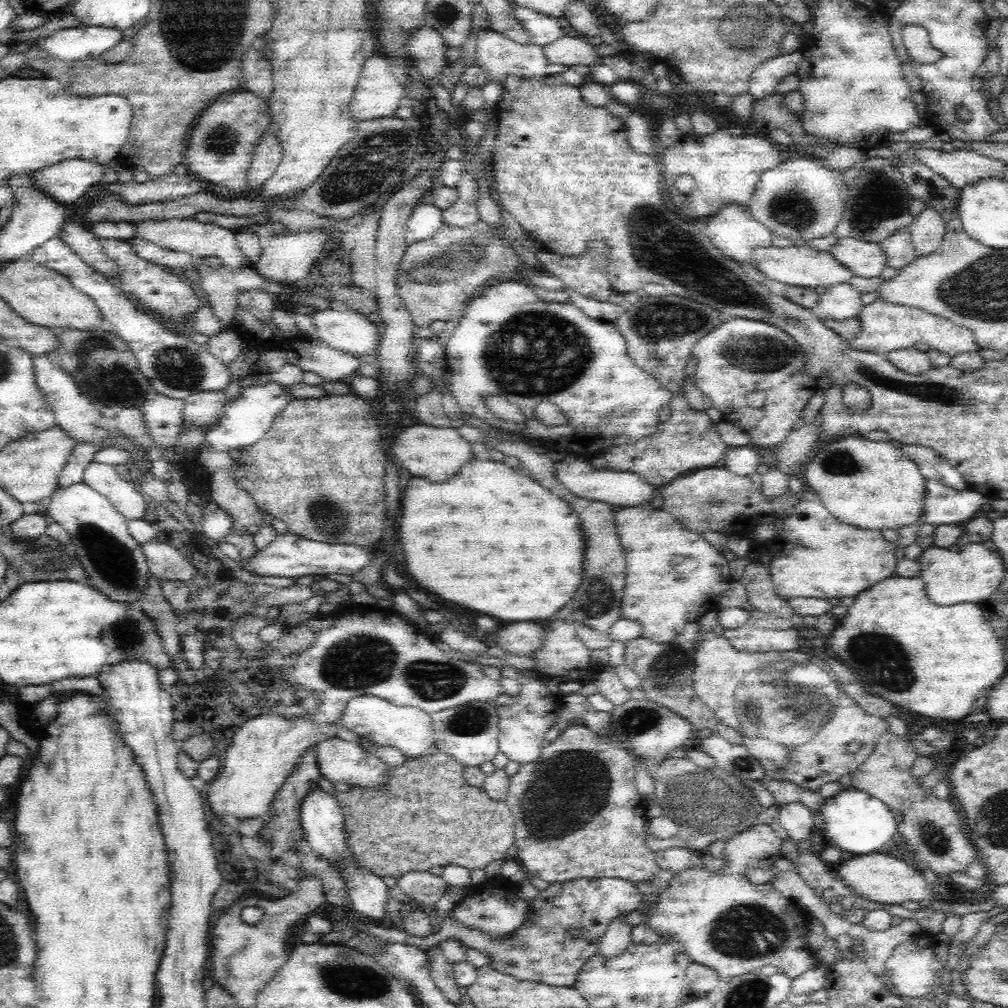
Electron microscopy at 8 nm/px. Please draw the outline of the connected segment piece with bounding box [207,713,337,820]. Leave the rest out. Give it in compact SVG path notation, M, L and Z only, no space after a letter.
M314 713L311 718L290 718L282 716L256 716L242 724L240 732L234 734L226 750L224 764L218 776L208 788L208 806L222 818L234 816L238 820L254 818L272 809L272 800L280 791L288 775L296 768L300 757L320 741L336 737L336 726L327 724L323 717Z

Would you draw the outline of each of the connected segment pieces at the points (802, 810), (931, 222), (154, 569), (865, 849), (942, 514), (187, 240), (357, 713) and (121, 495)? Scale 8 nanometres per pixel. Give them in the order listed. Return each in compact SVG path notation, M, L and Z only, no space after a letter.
M802 803L786 804L779 810L776 821L788 834L788 838L795 844L806 842L812 836L815 812Z
M926 207L908 227L917 257L926 256L940 246L944 236L944 220L938 210Z
M160 541L141 545L149 573L158 577L161 583L180 581L190 583L198 572L196 566L182 557L182 552Z
M842 789L837 796L827 799L819 811L824 818L824 836L836 848L854 854L886 852L886 846L893 848L893 836L897 832L899 817L878 798L858 789Z
M925 479L924 514L920 523L937 527L966 524L987 501L972 488L954 490L937 480Z
M194 218L145 220L135 223L135 225L136 237L153 242L160 248L167 248L176 252L186 252L194 257L206 258L207 256L216 256L216 258L220 258L222 265L234 270L246 267L244 265L246 258L242 255L242 251L240 251L238 241L236 240L236 231L228 230L215 224L202 224Z
M355 696L349 700L342 712L340 725L360 737L370 739L377 745L394 746L408 759L426 754L435 741L431 718L427 712L417 706L392 704L379 696Z
M92 461L84 470L83 484L105 496L127 520L140 520L148 512L150 501L133 484L120 478L111 464Z

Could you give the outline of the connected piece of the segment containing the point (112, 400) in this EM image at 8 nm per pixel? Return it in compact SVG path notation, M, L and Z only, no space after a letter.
M55 329L59 345L46 354L49 359L70 374L78 384L79 392L99 407L136 407L144 402L148 392L154 392L150 381L140 372L137 358L131 348L118 335L98 329L81 331L74 329Z

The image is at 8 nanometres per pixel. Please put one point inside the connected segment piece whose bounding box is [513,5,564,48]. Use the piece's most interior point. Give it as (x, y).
(543, 30)

